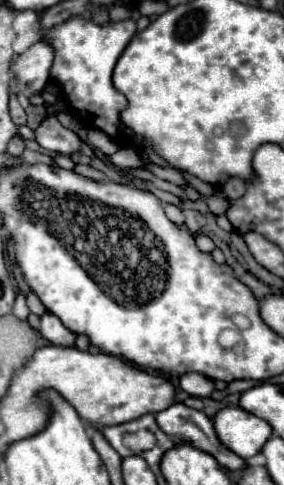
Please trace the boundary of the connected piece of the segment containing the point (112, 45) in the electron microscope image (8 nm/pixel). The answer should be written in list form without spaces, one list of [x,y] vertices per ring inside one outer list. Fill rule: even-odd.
[[[69,18],[67,22],[51,28],[45,32],[45,38],[51,42],[55,50],[55,60],[51,66],[51,78],[57,80],[67,94],[71,106],[77,110],[79,118],[87,126],[95,126],[103,130],[107,136],[117,138],[125,132],[121,124],[121,110],[127,108],[127,98],[115,90],[113,86],[113,68],[117,58],[123,54],[125,46],[137,34],[133,20],[123,22],[109,22],[107,26],[97,26],[93,20],[87,18]]]

